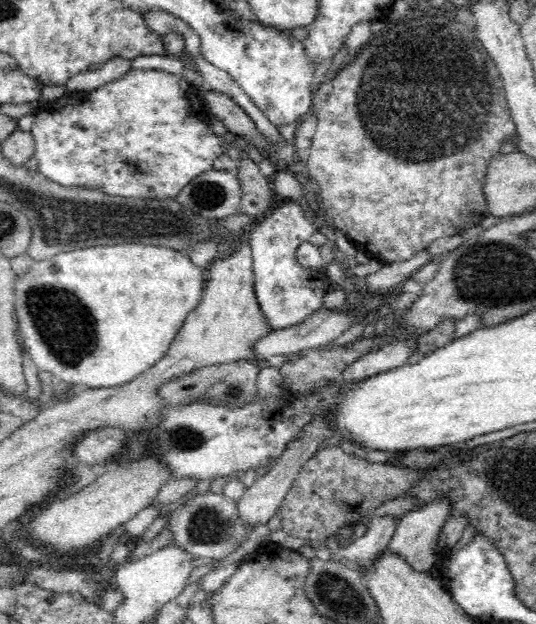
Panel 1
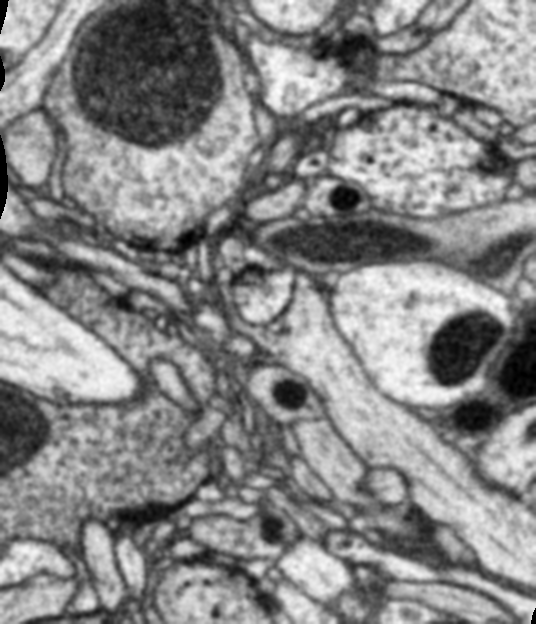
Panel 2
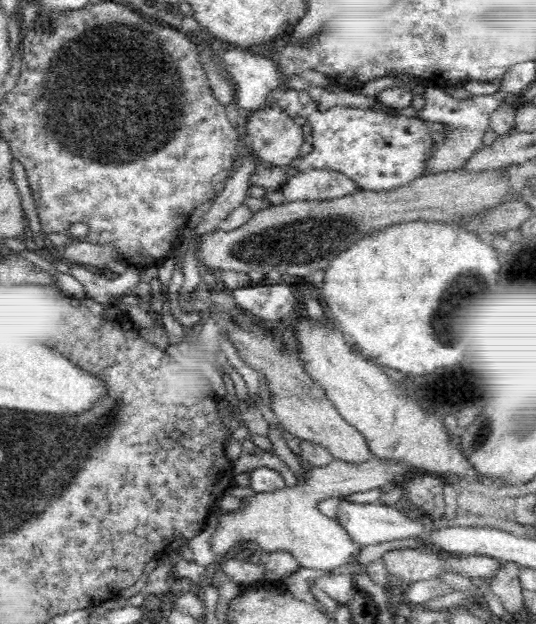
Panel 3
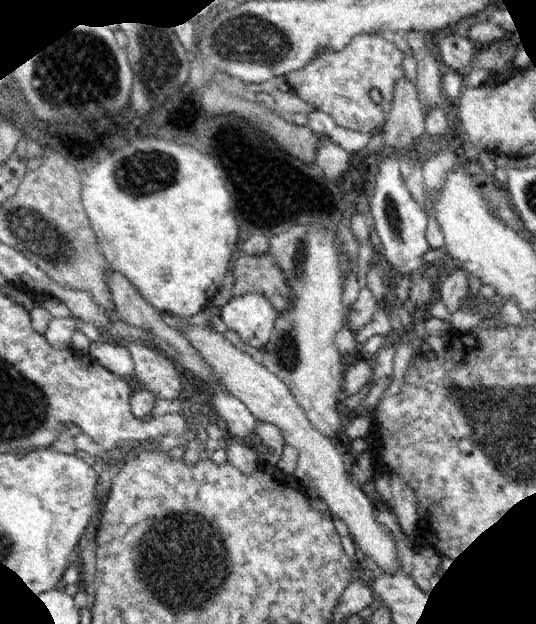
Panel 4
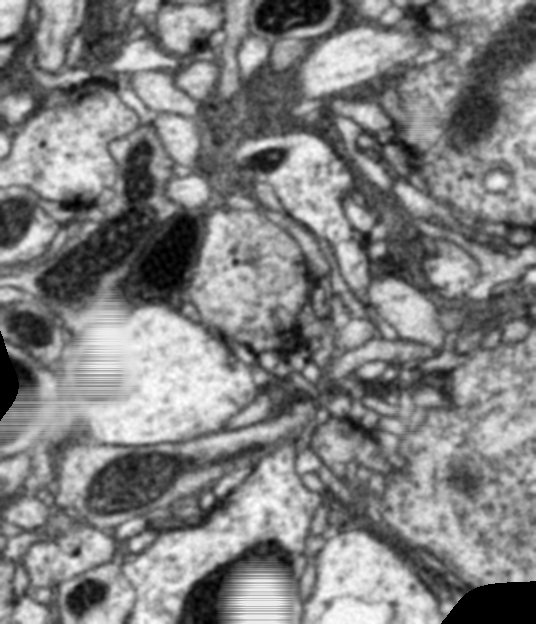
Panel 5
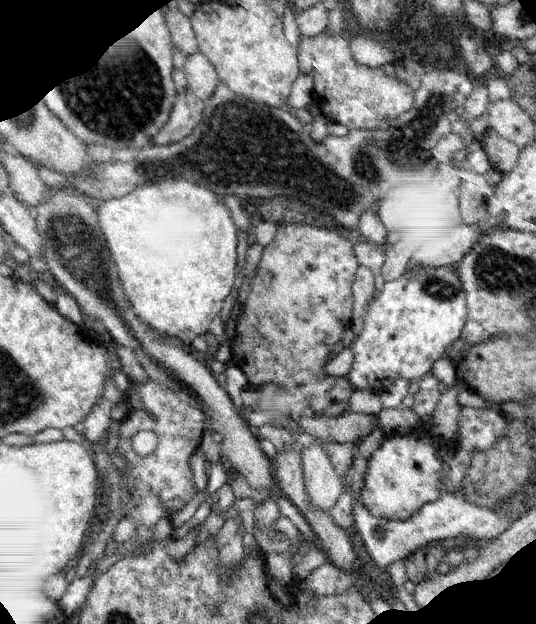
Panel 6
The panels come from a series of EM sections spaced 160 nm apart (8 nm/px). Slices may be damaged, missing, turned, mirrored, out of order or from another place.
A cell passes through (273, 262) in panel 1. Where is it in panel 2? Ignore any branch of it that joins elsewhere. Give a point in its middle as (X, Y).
(261, 295)

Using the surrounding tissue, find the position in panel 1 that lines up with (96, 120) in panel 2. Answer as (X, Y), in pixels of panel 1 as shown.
(467, 149)

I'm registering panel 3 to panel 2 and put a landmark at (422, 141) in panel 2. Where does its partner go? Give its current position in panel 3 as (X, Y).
(394, 119)

